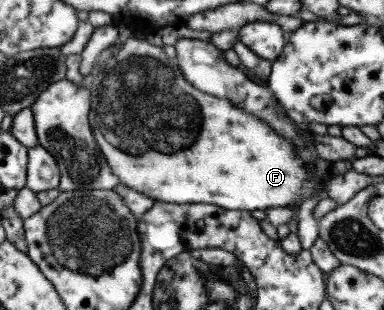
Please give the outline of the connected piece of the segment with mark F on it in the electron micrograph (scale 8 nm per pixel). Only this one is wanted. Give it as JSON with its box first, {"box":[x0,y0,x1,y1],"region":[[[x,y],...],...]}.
{"box":[89,34,344,211],"region":[[[134,34],[130,35],[122,44],[122,47],[116,54],[110,58],[104,58],[104,68],[100,74],[94,78],[92,86],[94,86],[94,116],[92,116],[92,100],[90,100],[89,121],[92,130],[92,136],[110,168],[110,172],[118,178],[120,184],[124,184],[126,188],[132,188],[136,192],[150,196],[152,200],[162,200],[162,202],[174,202],[174,204],[208,204],[216,205],[228,211],[233,210],[264,210],[265,208],[276,208],[277,206],[289,206],[294,203],[298,206],[306,197],[314,195],[318,189],[324,190],[326,179],[332,179],[334,175],[344,175],[344,167],[338,169],[338,173],[334,174],[330,170],[321,176],[316,176],[315,168],[308,169],[302,158],[298,156],[298,152],[282,138],[278,136],[278,132],[274,132],[274,128],[268,128],[266,122],[262,122],[260,118],[244,112],[242,108],[234,106],[226,99],[216,98],[210,94],[204,94],[196,90],[194,86],[188,84],[182,76],[177,65],[170,62],[162,51],[161,47],[150,45],[145,40],[134,38]]]}

